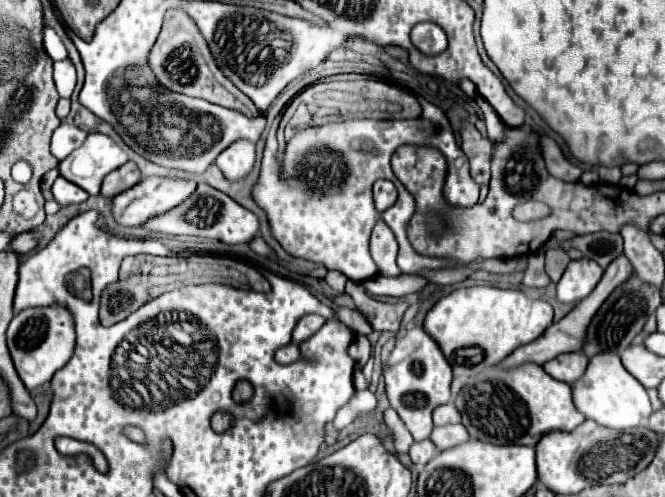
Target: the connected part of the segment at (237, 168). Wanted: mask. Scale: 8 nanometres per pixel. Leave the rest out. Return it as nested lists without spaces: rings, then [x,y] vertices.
[[[240,139],[240,141],[234,141],[228,149],[224,149],[218,155],[216,165],[222,169],[226,179],[238,181],[252,171],[254,159],[256,159],[254,143],[250,143],[246,139]]]

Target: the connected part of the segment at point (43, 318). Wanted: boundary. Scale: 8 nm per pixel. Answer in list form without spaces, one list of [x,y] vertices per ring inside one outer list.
[[[64,305],[52,307],[34,307],[24,309],[8,325],[8,349],[14,361],[14,367],[28,389],[40,387],[42,383],[50,381],[52,375],[66,365],[72,357],[76,333],[74,333],[74,319]]]

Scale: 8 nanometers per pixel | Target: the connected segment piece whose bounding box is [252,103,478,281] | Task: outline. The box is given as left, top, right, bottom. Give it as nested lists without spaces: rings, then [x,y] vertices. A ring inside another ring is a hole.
[[[422,103],[422,115],[418,119],[404,119],[404,121],[374,121],[374,119],[348,119],[344,123],[328,123],[322,127],[308,127],[300,133],[296,133],[286,144],[286,153],[284,153],[284,165],[282,171],[278,169],[276,163],[276,155],[278,152],[278,144],[276,132],[279,125],[279,115],[273,120],[272,126],[268,128],[267,139],[261,160],[260,173],[258,181],[252,188],[252,199],[256,201],[256,205],[260,209],[264,209],[268,221],[270,221],[270,229],[276,235],[276,241],[286,249],[286,253],[290,253],[292,257],[300,257],[300,259],[308,259],[312,263],[322,263],[328,269],[336,269],[340,273],[344,273],[350,281],[366,281],[370,277],[378,275],[378,267],[374,265],[370,251],[368,251],[368,241],[370,241],[370,233],[372,227],[378,219],[384,219],[384,223],[394,231],[400,251],[398,251],[398,267],[402,273],[416,273],[420,269],[448,269],[448,267],[456,267],[456,265],[448,265],[448,261],[434,261],[426,255],[418,255],[414,253],[410,241],[408,241],[408,221],[416,211],[416,201],[412,199],[412,195],[406,191],[406,187],[402,187],[402,183],[398,183],[398,179],[392,173],[390,167],[390,157],[392,153],[400,147],[400,145],[428,145],[428,147],[436,147],[446,155],[448,161],[448,175],[446,175],[446,183],[444,183],[444,199],[450,205],[460,205],[460,207],[472,207],[474,203],[478,203],[478,185],[474,183],[474,179],[470,177],[470,167],[468,167],[468,159],[456,145],[456,137],[454,131],[444,115],[444,111],[432,103]],[[460,157],[460,175],[456,169],[456,159]],[[376,179],[388,179],[396,185],[398,189],[398,199],[396,203],[386,209],[384,213],[378,213],[372,201],[372,185]],[[338,185],[338,193],[336,197],[332,197],[332,203],[328,201],[328,187]]]

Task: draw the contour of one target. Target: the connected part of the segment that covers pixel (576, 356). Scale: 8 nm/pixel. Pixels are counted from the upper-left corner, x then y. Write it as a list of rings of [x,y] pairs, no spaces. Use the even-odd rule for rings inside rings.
[[[564,353],[544,363],[544,371],[554,379],[572,385],[576,379],[582,377],[586,365],[588,365],[588,357],[584,353]]]

